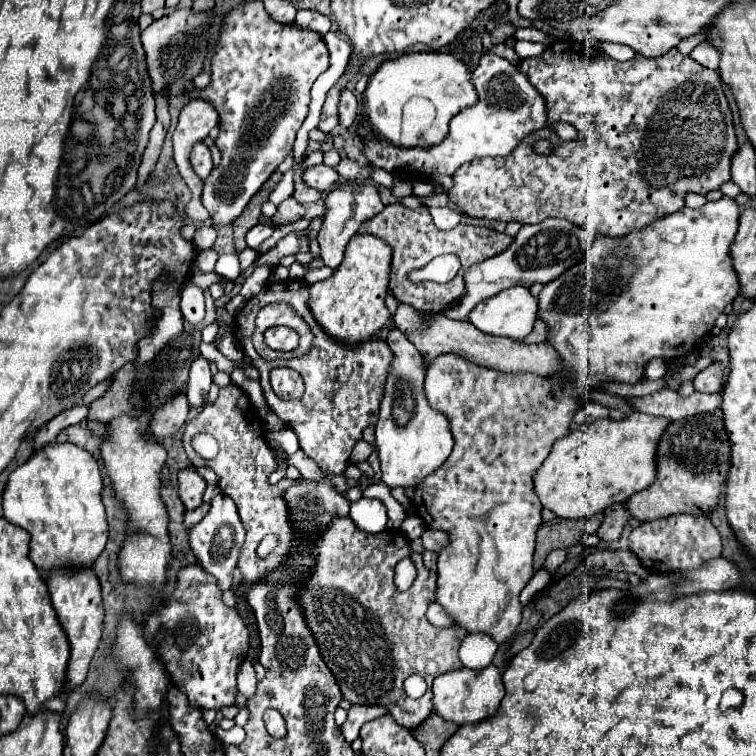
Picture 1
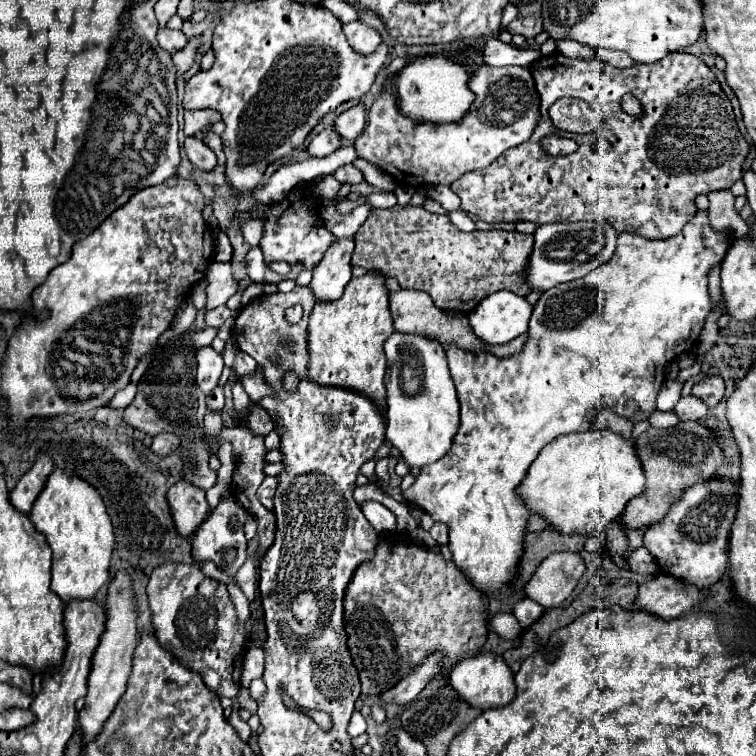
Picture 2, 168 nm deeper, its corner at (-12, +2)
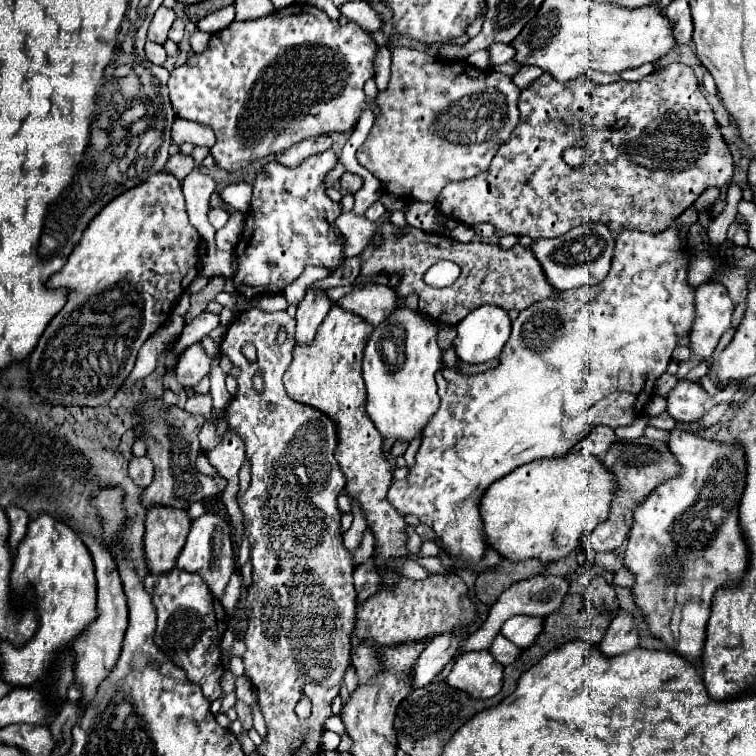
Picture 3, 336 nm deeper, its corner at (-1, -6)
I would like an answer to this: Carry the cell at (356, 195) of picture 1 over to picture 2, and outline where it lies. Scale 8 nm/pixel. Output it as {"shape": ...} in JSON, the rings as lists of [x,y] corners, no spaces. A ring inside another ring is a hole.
{"shape":[[[352,238],[336,240],[328,248],[320,264],[314,268],[314,276],[308,286],[312,288],[316,302],[334,302],[342,296],[346,284],[352,278],[352,266],[350,266],[352,250],[354,250]]]}

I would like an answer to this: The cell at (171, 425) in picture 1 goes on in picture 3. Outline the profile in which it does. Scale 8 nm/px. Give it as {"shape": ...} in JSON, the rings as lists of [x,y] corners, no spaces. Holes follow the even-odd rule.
{"shape":[[[143,456],[143,458],[133,458],[129,462],[129,476],[133,478],[135,484],[139,486],[149,486],[151,484],[151,478],[153,478],[153,462]]]}

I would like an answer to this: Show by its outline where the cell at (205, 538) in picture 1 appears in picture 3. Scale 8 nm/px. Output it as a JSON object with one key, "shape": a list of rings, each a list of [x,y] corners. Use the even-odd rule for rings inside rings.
{"shape":[[[211,512],[193,520],[187,542],[185,542],[185,546],[183,546],[183,550],[177,558],[177,568],[185,570],[185,572],[199,574],[207,582],[209,590],[219,598],[223,588],[229,582],[229,576],[237,568],[235,566],[235,550],[233,550],[233,542],[231,542],[231,524],[229,524],[229,520],[219,516],[219,514],[211,514]]]}

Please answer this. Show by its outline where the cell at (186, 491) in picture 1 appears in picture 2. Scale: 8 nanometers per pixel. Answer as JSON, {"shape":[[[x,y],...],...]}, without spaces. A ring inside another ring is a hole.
{"shape":[[[180,480],[168,490],[168,504],[172,508],[172,520],[176,520],[176,532],[190,536],[208,516],[206,492]]]}

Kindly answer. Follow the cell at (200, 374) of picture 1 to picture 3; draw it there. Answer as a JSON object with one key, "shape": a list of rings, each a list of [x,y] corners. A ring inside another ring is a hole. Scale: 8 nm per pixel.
{"shape":[[[197,342],[179,356],[175,374],[183,388],[195,388],[209,374],[209,368],[211,368],[211,360]]]}

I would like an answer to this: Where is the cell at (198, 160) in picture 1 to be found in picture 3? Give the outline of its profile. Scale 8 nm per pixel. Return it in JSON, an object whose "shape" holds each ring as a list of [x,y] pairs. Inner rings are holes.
{"shape":[[[177,152],[169,158],[169,172],[177,178],[177,180],[183,180],[191,170],[195,168],[195,160],[193,156],[187,156],[183,152]]]}

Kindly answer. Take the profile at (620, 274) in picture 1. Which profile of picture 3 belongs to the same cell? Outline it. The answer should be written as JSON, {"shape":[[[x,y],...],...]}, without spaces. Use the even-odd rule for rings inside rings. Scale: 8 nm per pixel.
{"shape":[[[671,226],[671,228],[667,228],[665,232],[661,232],[657,236],[649,236],[649,234],[637,232],[637,230],[621,232],[617,236],[617,240],[615,240],[611,270],[599,284],[583,286],[583,288],[573,288],[569,292],[561,292],[561,296],[545,298],[541,302],[531,304],[523,312],[519,312],[519,318],[513,322],[511,338],[507,340],[503,352],[499,356],[501,364],[497,368],[487,370],[483,374],[471,374],[471,376],[459,372],[457,366],[441,368],[437,372],[437,388],[439,388],[441,406],[439,406],[437,414],[433,416],[433,420],[427,424],[425,432],[423,432],[423,442],[421,442],[421,448],[417,452],[417,462],[411,468],[411,474],[405,480],[399,480],[399,482],[391,484],[387,500],[395,506],[395,510],[401,516],[413,514],[423,524],[431,526],[435,530],[435,534],[439,536],[439,540],[443,542],[443,548],[449,552],[449,556],[453,560],[461,560],[463,564],[479,564],[479,562],[483,562],[485,552],[489,548],[485,532],[483,532],[481,512],[479,512],[481,498],[483,498],[485,490],[495,480],[507,476],[509,472],[513,472],[521,464],[527,464],[527,462],[531,462],[535,458],[563,456],[565,452],[569,452],[597,424],[607,424],[611,428],[633,424],[633,420],[637,420],[637,416],[643,412],[645,404],[653,396],[655,380],[667,370],[667,366],[671,362],[671,352],[675,350],[677,340],[679,338],[689,338],[693,322],[695,322],[695,316],[697,316],[697,312],[695,312],[695,288],[689,284],[689,250],[687,250],[687,246],[681,240],[681,228],[679,226]]]}

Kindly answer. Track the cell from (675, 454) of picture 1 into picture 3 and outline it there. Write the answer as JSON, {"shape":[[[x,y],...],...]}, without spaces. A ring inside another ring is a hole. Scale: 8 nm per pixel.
{"shape":[[[645,436],[637,440],[627,440],[627,442],[615,442],[613,448],[603,458],[603,464],[617,476],[619,480],[619,490],[613,500],[613,508],[609,512],[609,518],[601,522],[591,534],[583,538],[583,542],[593,548],[595,552],[607,552],[607,550],[617,550],[623,540],[627,538],[631,526],[633,526],[633,510],[643,504],[643,500],[665,480],[671,480],[681,472],[681,464],[677,464],[675,454],[669,450],[665,442],[649,440]]]}

